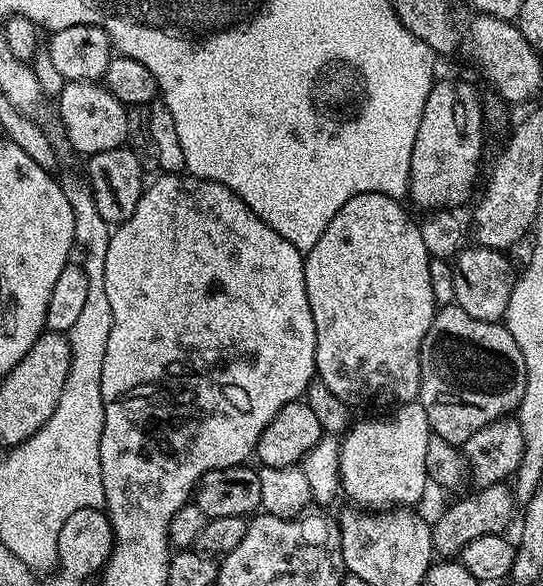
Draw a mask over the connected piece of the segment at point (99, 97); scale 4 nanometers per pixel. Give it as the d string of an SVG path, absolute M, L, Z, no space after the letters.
M101 81L66 82L56 98L56 109L66 130L66 141L73 150L79 150L82 156L108 152L117 146L126 146L128 132L128 107L116 100L112 92Z

